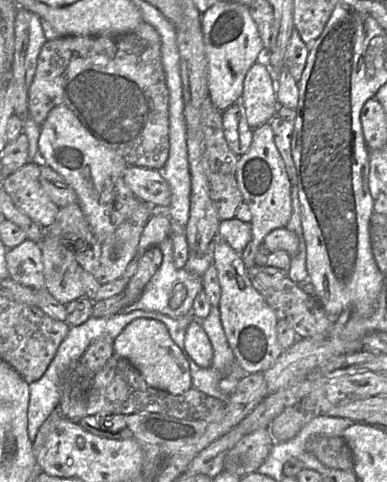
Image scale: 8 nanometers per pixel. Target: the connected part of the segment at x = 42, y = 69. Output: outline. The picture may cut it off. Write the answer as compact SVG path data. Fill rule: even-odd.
M142 21L134 30L121 36L68 35L47 40L40 50L36 72L31 84L28 86L28 115L41 126L49 111L56 105L66 105L70 108L82 125L97 140L122 156L128 165L161 170L169 155L169 91L161 62L161 39L156 29L152 25Z

